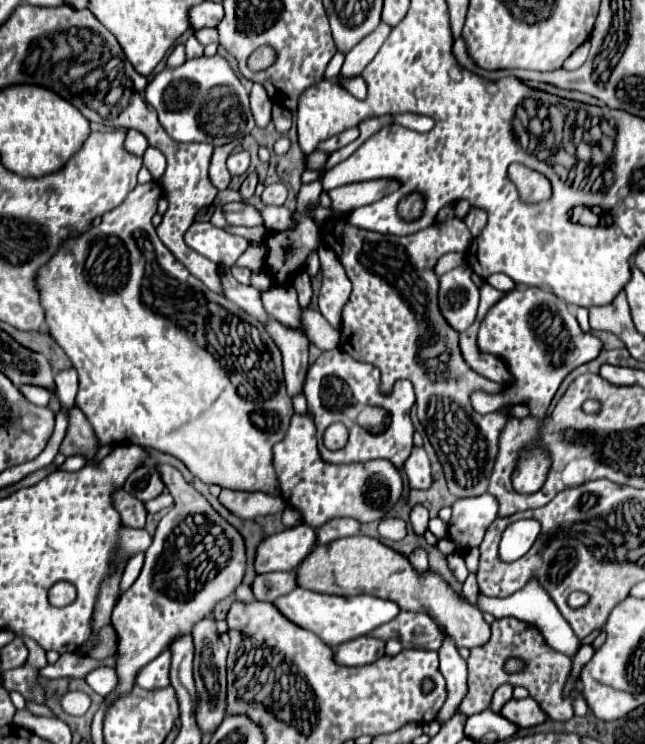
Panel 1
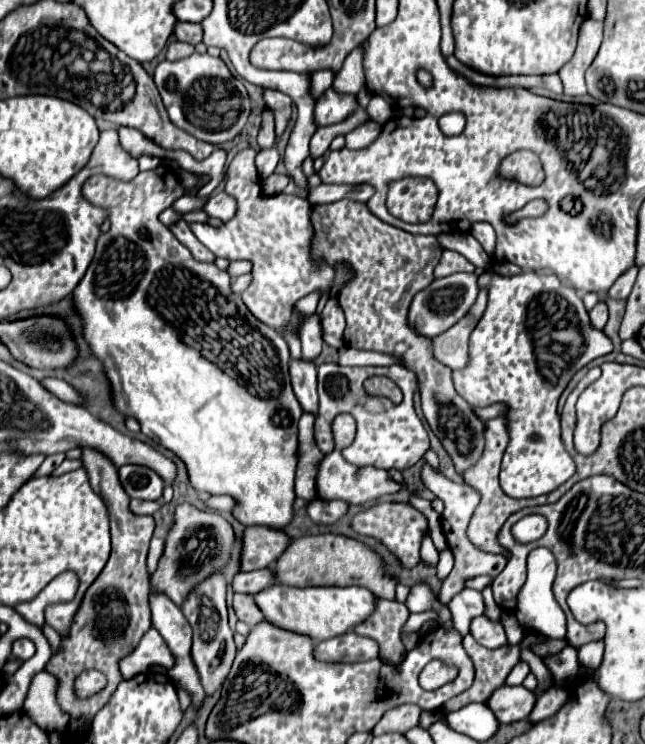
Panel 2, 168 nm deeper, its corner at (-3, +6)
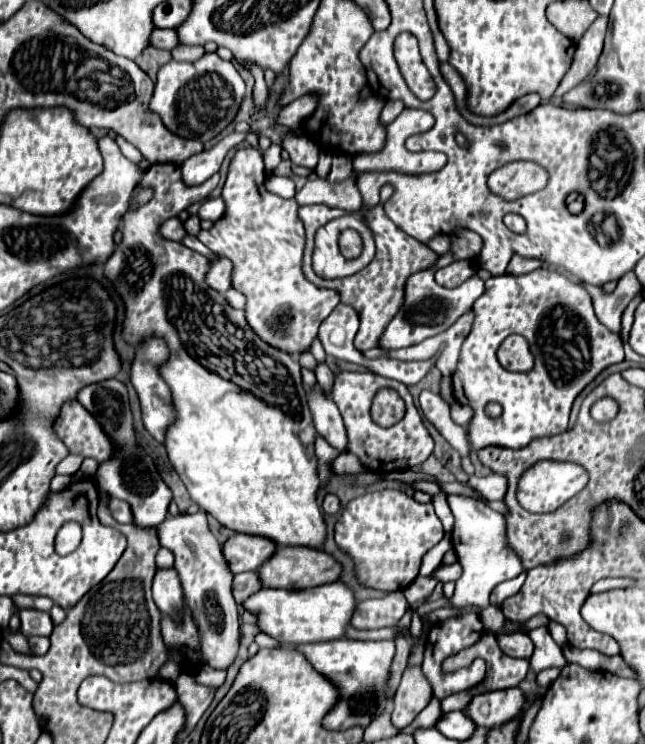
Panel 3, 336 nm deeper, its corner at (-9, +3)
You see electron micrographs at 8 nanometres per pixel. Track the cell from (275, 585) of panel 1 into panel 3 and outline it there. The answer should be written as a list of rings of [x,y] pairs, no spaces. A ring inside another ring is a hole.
[[[239,573],[233,579],[233,597],[241,605],[249,595],[257,593],[257,589],[263,589],[261,579],[257,573]]]

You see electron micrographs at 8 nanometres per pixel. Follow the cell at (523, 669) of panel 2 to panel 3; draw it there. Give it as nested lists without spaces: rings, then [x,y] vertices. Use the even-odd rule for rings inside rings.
[[[537,627],[529,631],[529,637],[535,645],[535,651],[531,655],[531,671],[539,673],[549,667],[563,669],[567,665],[567,659],[561,653],[561,647],[551,639],[547,627]]]

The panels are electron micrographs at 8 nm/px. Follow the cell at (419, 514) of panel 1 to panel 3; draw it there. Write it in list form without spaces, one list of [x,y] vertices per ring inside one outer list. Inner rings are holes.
[[[451,563],[451,565],[439,565],[435,571],[433,571],[433,577],[441,583],[445,581],[457,581],[461,575],[461,565],[459,563]]]

